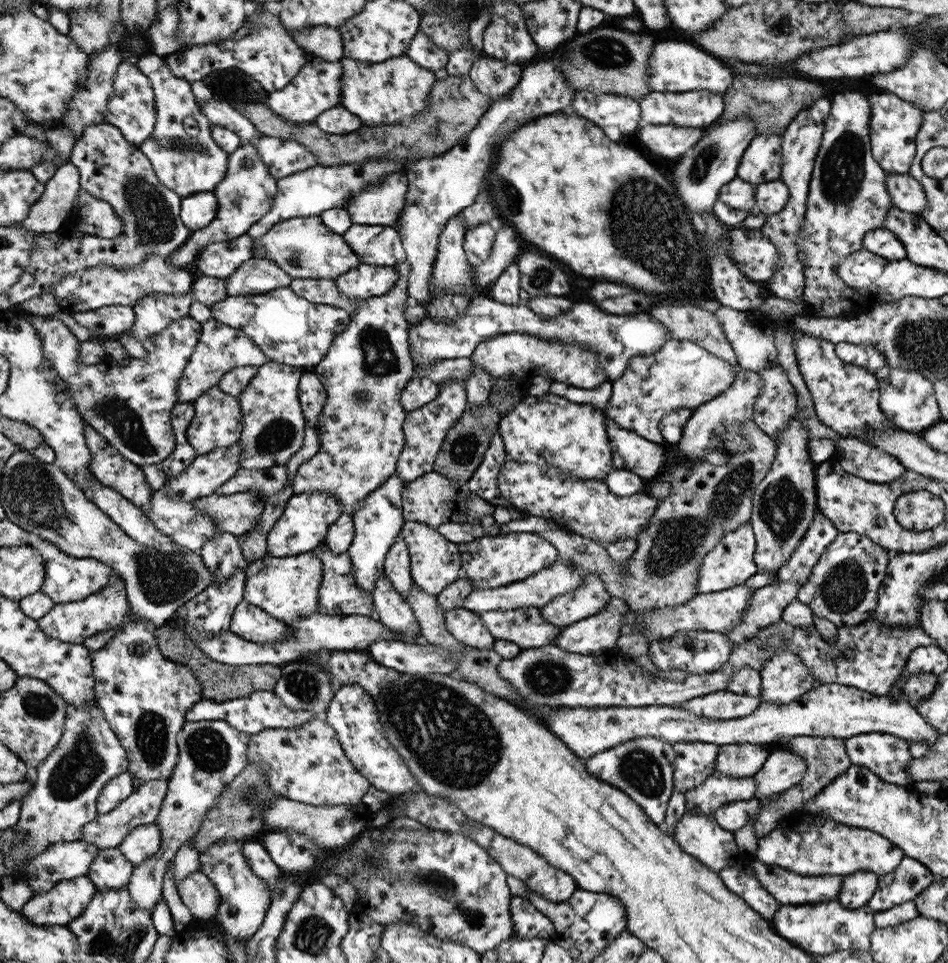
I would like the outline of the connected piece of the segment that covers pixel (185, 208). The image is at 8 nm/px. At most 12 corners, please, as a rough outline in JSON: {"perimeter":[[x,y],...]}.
{"perimeter":[[213,192],[194,193],[181,202],[190,230],[204,229],[217,216]]}

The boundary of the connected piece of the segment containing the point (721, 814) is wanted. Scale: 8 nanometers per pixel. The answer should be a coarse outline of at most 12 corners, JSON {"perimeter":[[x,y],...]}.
{"perimeter":[[733,801],[712,815],[735,833],[759,814],[761,802]]}

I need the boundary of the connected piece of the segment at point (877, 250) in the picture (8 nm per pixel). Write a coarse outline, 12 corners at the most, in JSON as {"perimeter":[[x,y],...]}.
{"perimeter":[[884,228],[866,233],[863,249],[888,261],[907,259],[902,242]]}

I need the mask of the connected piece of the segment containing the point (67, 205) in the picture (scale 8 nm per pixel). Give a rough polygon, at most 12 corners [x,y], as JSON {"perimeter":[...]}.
{"perimeter":[[67,161],[45,181],[23,229],[61,234],[78,196],[80,175]]}

